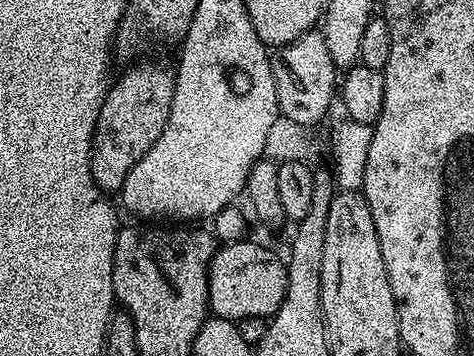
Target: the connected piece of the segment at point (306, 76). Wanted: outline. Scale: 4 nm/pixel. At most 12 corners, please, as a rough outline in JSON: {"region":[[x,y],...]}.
{"region":[[322,31],[274,49],[280,117],[319,124],[337,100]]}

